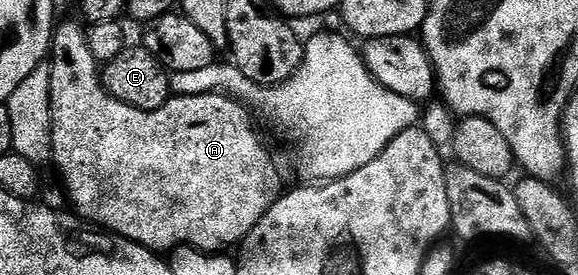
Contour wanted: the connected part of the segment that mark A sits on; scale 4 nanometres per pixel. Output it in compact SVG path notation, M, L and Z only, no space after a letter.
M59 23L55 27L52 55L48 60L50 77L52 78L52 122L54 123L52 126L52 146L54 147L52 164L53 167L58 167L58 172L62 175L62 184L66 187L66 196L70 199L71 206L88 223L99 224L102 230L107 233L120 236L123 240L131 240L132 243L144 246L159 254L166 254L183 246L198 248L201 252L218 254L223 250L230 250L226 248L232 247L233 244L234 247L241 245L246 235L257 226L260 218L264 218L266 211L274 205L274 201L283 191L282 176L278 173L277 166L274 165L273 154L266 149L261 134L254 129L253 118L255 119L255 117L252 115L251 109L238 100L233 100L230 96L216 92L200 96L171 95L167 104L160 106L160 110L152 110L151 112L128 106L107 94L106 88L102 84L102 73L98 60L92 58L92 50L88 50L86 28L81 23L78 24Z

